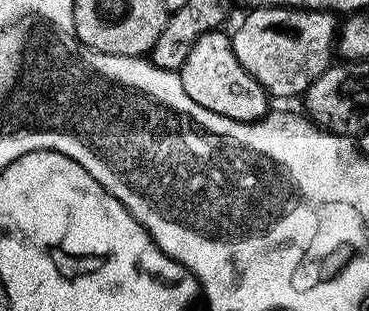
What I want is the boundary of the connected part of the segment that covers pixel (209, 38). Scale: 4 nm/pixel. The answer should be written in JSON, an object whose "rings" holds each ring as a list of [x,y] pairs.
{"rings":[[[209,31],[193,42],[191,54],[180,69],[182,95],[210,115],[233,122],[257,122],[271,110],[268,93],[241,66],[232,46],[232,39],[224,31]]]}

